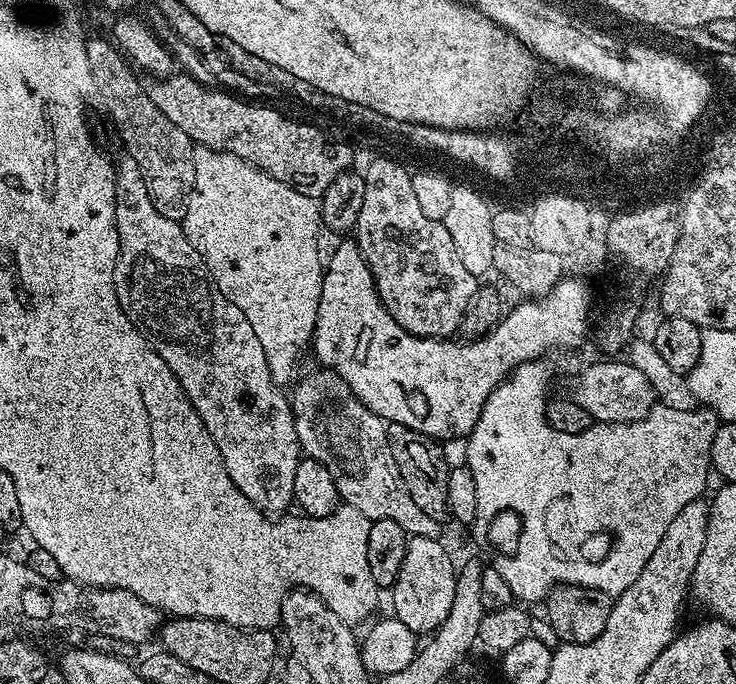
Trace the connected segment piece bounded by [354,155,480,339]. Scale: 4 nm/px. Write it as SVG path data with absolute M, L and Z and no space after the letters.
M385 155L367 163L368 169L362 172L365 194L354 239L372 272L380 300L408 333L431 339L453 337L463 325L465 312L480 287L479 279L462 266L443 220L426 218L418 206L412 172Z

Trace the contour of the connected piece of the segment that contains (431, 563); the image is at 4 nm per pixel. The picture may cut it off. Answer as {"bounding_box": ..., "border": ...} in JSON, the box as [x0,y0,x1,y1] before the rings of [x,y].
{"bounding_box":[390,536,456,633],"border":[[[431,536],[409,537],[398,578],[390,589],[395,619],[414,633],[436,631],[450,613],[456,588],[456,571],[441,541]]]}

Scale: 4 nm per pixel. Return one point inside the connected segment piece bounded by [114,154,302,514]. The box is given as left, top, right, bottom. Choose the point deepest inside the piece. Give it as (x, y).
(163, 286)

